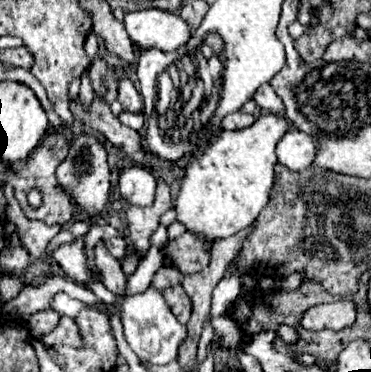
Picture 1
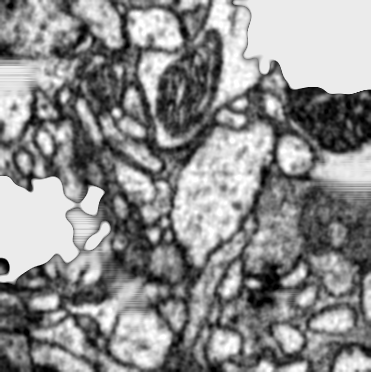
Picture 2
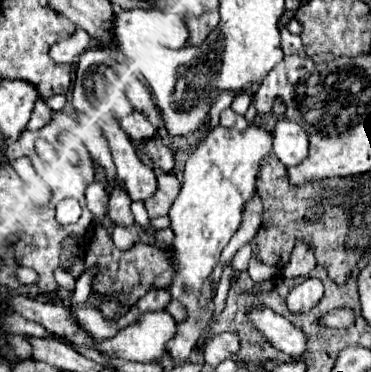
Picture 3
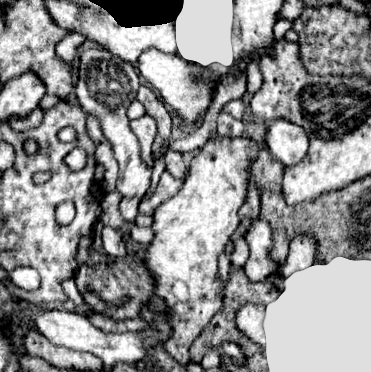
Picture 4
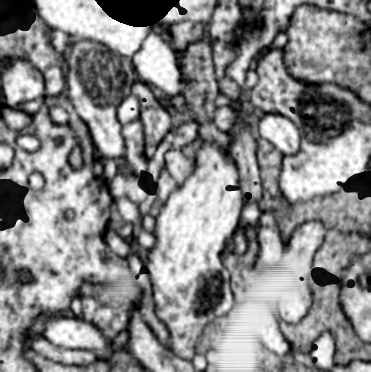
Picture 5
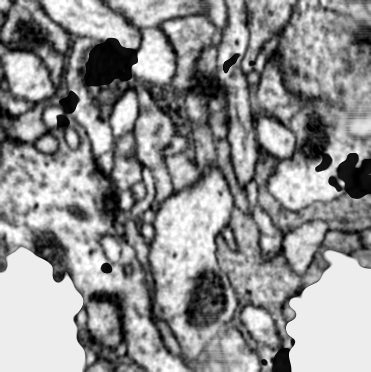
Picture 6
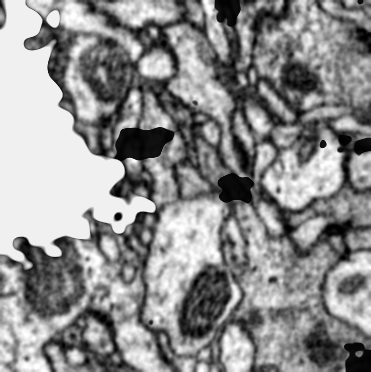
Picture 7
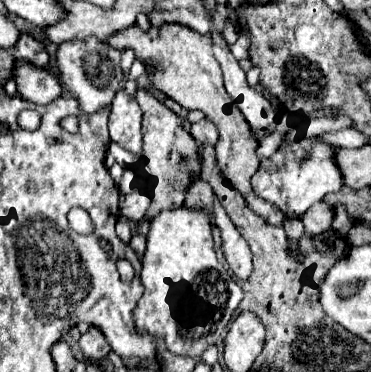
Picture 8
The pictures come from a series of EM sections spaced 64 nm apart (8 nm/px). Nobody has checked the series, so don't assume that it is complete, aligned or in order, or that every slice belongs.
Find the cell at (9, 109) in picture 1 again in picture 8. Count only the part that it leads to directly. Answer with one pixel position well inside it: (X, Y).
(39, 85)

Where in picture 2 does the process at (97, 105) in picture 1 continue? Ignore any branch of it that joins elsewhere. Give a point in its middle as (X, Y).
(137, 152)

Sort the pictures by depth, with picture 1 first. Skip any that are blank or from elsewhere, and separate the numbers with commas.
1, 2, 3, 4, 5, 6, 7, 8

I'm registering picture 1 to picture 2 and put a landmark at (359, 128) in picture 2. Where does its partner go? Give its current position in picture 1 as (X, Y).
(357, 117)

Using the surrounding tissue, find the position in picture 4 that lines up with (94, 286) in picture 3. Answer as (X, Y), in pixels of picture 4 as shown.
(90, 287)

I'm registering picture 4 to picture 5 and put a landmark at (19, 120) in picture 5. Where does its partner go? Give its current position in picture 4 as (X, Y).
(20, 120)

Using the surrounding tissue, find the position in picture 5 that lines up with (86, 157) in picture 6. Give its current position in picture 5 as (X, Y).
(92, 157)

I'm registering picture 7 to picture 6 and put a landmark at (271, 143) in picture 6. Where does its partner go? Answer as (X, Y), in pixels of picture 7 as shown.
(271, 142)

